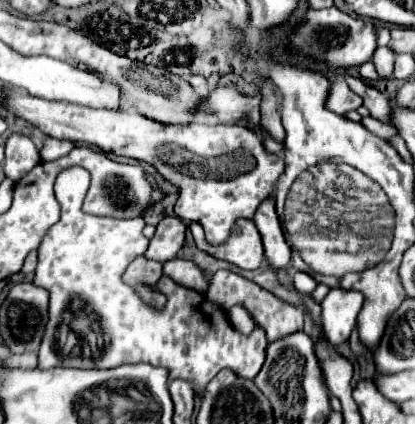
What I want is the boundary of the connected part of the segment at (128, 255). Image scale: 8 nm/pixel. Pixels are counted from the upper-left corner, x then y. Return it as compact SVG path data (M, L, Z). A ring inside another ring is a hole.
M70 167L70 169L62 171L54 184L56 199L62 205L62 217L44 235L44 239L38 247L38 267L34 271L34 285L46 289L50 295L50 305L48 305L48 319L50 321L46 323L46 331L42 337L38 367L50 369L52 363L60 363L58 367L114 369L120 365L150 363L152 367L168 369L170 381L174 381L174 379L190 381L192 389L200 397L204 395L204 389L210 383L210 379L216 377L216 373L222 369L230 369L236 375L242 375L244 379L254 379L264 363L264 351L268 345L264 331L256 329L250 335L238 333L230 325L228 315L224 313L224 309L218 303L208 301L208 297L204 293L198 293L198 291L188 289L184 285L178 285L176 281L168 279L166 275L162 275L156 285L156 289L167 298L166 307L162 311L148 307L132 287L128 287L126 283L120 281L120 275L124 273L128 263L132 259L136 259L138 255L142 255L148 247L148 239L142 233L146 221L144 221L144 217L134 217L134 219L86 217L86 213L80 207L82 207L89 185L90 174L84 167ZM102 327L104 327L104 331L108 331L108 335L112 335L112 347L108 347L110 339L104 335ZM76 357L84 357L84 359L88 359L88 363L80 363L80 359L76 359Z

